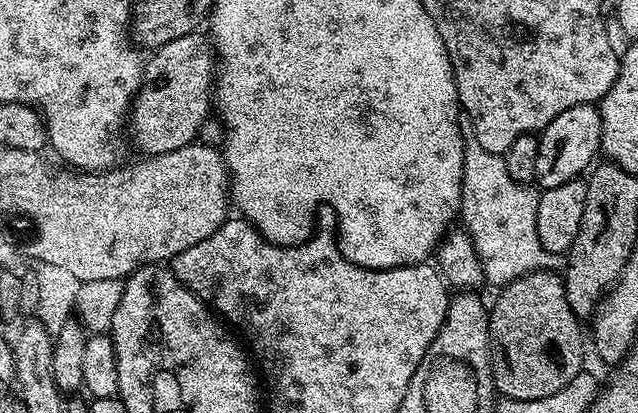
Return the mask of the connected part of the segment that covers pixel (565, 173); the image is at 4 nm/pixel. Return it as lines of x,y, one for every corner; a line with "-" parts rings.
595,105
572,106
572,110
564,110
564,114
556,114
556,118
552,118
552,122
548,122
548,126
543,128
538,136
534,175
537,187
545,190
552,186
564,186
564,182
569,180
579,179
595,163
594,155
596,157
599,155
601,146
602,119

